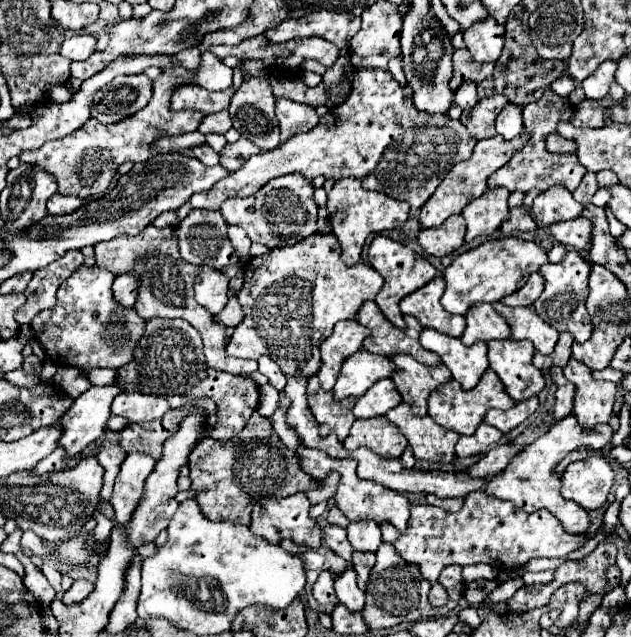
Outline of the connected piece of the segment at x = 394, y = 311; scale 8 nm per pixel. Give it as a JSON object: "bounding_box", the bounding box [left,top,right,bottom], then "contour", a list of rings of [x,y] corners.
{"bounding_box":[368,235,436,329],"contour":[[[384,235],[374,237],[374,241],[370,243],[370,249],[368,249],[368,259],[370,259],[370,265],[384,277],[384,287],[382,287],[382,291],[380,291],[378,297],[376,297],[376,305],[380,307],[380,311],[382,311],[396,327],[404,329],[406,323],[404,323],[404,317],[402,317],[400,307],[398,307],[400,301],[402,301],[406,295],[410,295],[410,293],[414,293],[416,289],[420,289],[420,287],[424,287],[426,283],[430,283],[430,281],[436,277],[436,269],[434,269],[424,257],[420,257],[418,253],[414,253],[410,247],[406,247],[406,245],[402,245],[402,243],[396,243],[396,241],[392,241],[390,237],[384,237]]]}

